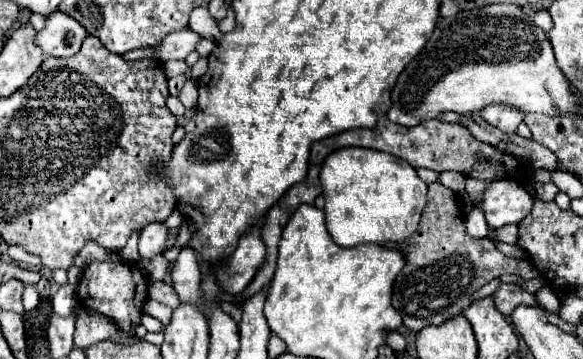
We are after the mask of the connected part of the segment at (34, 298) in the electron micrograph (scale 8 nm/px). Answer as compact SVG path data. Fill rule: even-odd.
M28 284L26 290L24 290L24 310L30 312L38 306L38 290L36 290L36 284Z

